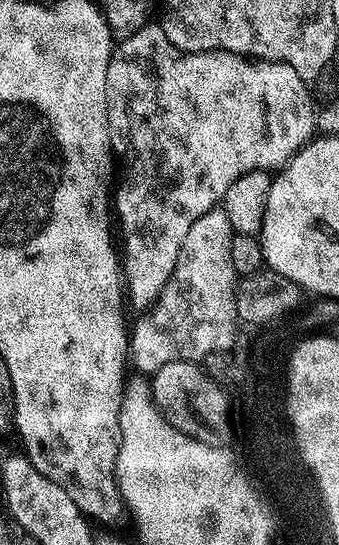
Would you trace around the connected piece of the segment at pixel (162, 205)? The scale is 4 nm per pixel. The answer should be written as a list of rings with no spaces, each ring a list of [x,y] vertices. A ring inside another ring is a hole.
[[[146,24],[141,26],[134,34],[129,34],[125,38],[120,39],[114,45],[113,54],[109,58],[107,64],[107,88],[105,89],[105,95],[107,96],[107,124],[109,125],[109,144],[113,147],[113,153],[116,161],[120,163],[119,166],[119,181],[115,186],[115,214],[121,217],[121,234],[125,237],[125,250],[123,246],[123,280],[127,285],[127,298],[134,302],[141,308],[148,308],[157,301],[157,297],[161,295],[161,292],[167,280],[171,276],[171,272],[175,268],[175,260],[179,256],[179,248],[183,244],[183,236],[187,236],[187,231],[191,229],[191,224],[195,224],[195,220],[199,220],[199,216],[203,216],[208,210],[220,207],[225,200],[225,193],[227,188],[231,188],[231,184],[235,184],[235,180],[239,180],[239,176],[243,176],[247,172],[255,172],[256,170],[268,170],[270,172],[276,171],[278,168],[285,165],[292,158],[296,156],[301,149],[307,145],[308,142],[314,137],[317,130],[317,110],[315,105],[313,106],[313,98],[309,95],[311,90],[310,83],[303,81],[299,76],[299,72],[295,72],[295,68],[291,68],[287,64],[282,62],[263,62],[260,60],[254,61],[254,59],[245,57],[244,54],[232,54],[226,50],[208,50],[207,52],[199,52],[198,54],[188,54],[183,52],[179,48],[175,48],[175,44],[171,44],[171,40],[167,40],[167,36],[163,32],[163,28],[160,24]]]

